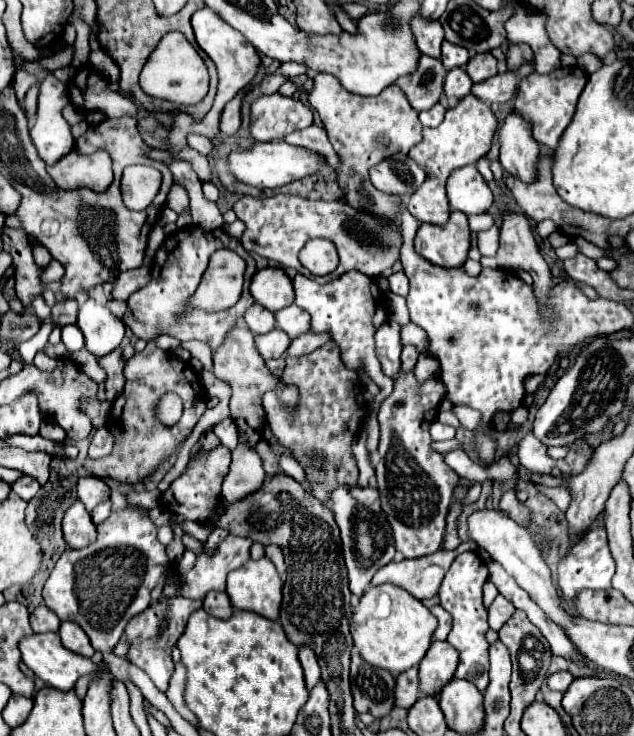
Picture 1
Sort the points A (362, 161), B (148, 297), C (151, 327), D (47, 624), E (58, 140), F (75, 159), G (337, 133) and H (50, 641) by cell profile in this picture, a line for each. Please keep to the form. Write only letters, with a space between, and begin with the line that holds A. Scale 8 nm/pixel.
A G
B C
D
E
F
H

